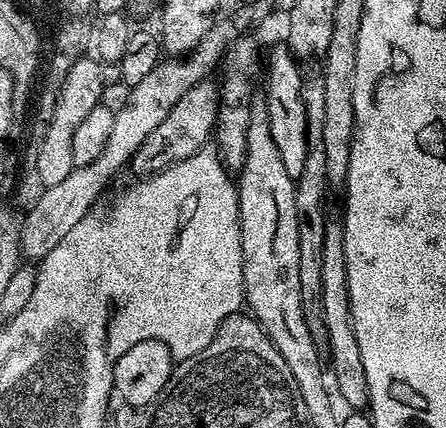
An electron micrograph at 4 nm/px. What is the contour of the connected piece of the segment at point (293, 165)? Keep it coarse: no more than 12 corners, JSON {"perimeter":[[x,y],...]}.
{"perimeter":[[279,44],[266,55],[269,132],[285,164],[305,168],[304,75]]}

